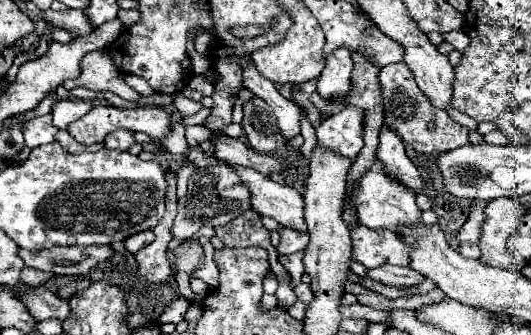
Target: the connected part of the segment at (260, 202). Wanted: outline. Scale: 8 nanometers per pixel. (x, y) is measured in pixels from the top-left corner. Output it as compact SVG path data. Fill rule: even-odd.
M234 166L234 170L238 172L238 176L242 176L242 182L252 192L254 212L274 218L284 228L308 234L304 222L304 200L296 188L276 184L268 176L262 176L260 172L246 172L246 168L238 166Z

